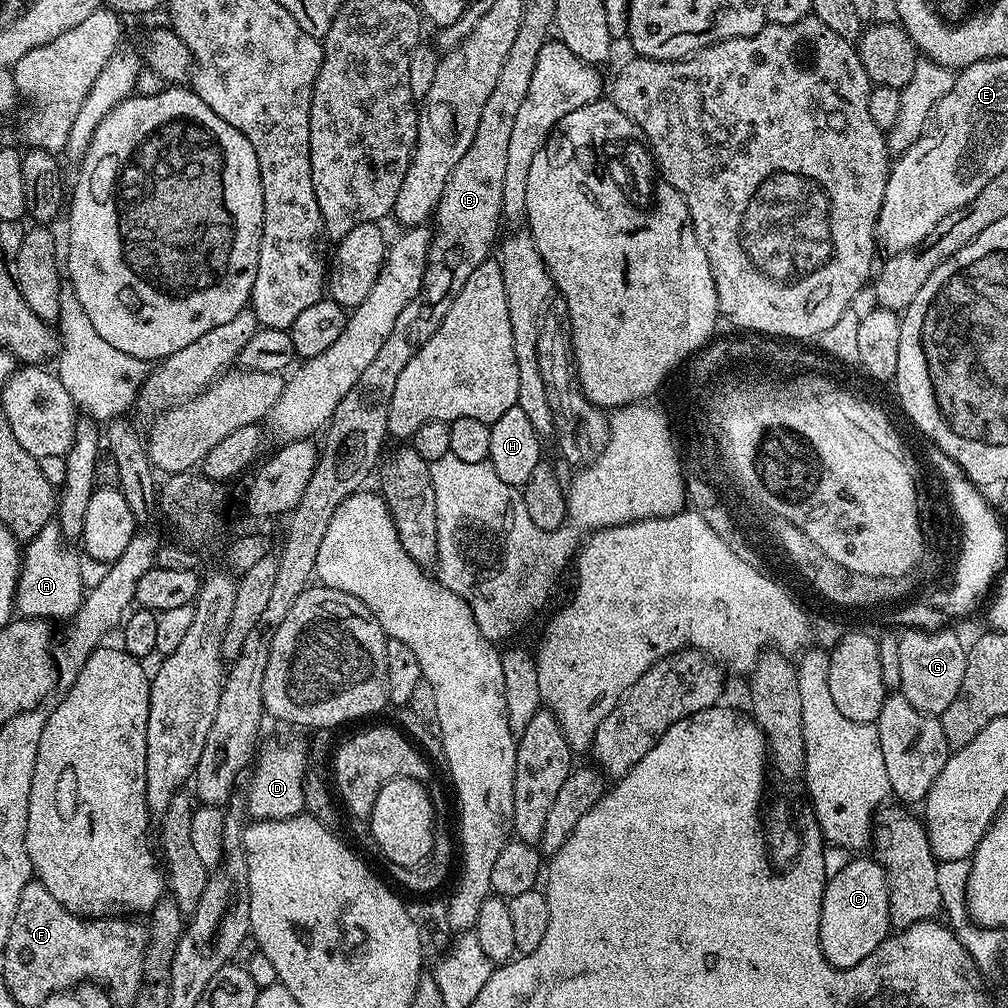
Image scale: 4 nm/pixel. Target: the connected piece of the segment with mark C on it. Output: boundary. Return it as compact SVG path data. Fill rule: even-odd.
M874 858L852 860L845 868L831 873L824 886L822 918L820 919L820 945L822 954L836 968L858 966L890 934L890 898L888 879L884 868Z

